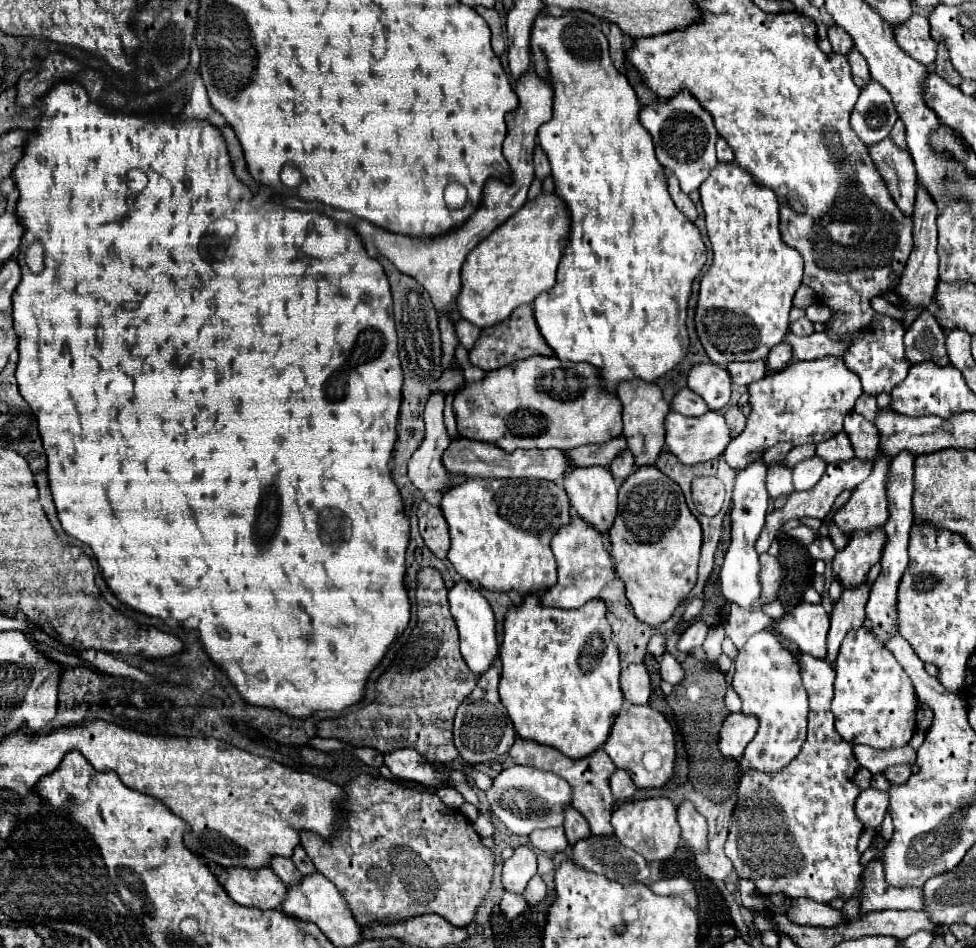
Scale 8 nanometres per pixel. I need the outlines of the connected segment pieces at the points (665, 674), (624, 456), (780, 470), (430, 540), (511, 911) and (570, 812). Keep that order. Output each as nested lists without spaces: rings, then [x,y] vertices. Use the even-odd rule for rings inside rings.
[[[664,653],[664,655],[658,659],[658,663],[660,663],[660,677],[662,677],[664,681],[668,681],[670,685],[678,685],[678,683],[682,681],[682,677],[684,677],[682,665],[680,665],[670,653]]]
[[[626,447],[626,453],[618,453],[618,457],[614,457],[614,461],[610,463],[610,471],[614,473],[614,479],[618,479],[620,483],[636,471],[636,465],[634,465],[634,459],[632,459],[632,453],[628,451]]]
[[[774,463],[772,467],[768,467],[768,477],[766,477],[766,487],[772,499],[780,497],[780,495],[790,495],[794,491],[792,487],[792,471]]]
[[[422,501],[418,507],[418,521],[420,521],[422,539],[428,545],[428,549],[438,559],[444,559],[450,545],[450,535],[448,535],[448,525],[440,507],[434,507],[428,501]]]
[[[504,891],[502,901],[500,901],[500,909],[502,909],[502,913],[506,917],[514,919],[514,917],[518,917],[526,909],[526,899],[522,895],[518,895],[518,893],[506,893]]]
[[[566,805],[566,809],[564,809],[564,831],[566,831],[570,845],[574,845],[576,841],[590,835],[588,821],[572,805]]]

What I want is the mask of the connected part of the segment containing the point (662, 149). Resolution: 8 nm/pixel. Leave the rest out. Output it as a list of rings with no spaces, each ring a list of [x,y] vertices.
[[[682,89],[666,101],[656,99],[652,105],[642,107],[640,123],[654,139],[656,157],[660,165],[676,175],[676,179],[680,181],[680,189],[684,193],[698,189],[700,183],[710,175],[710,171],[718,163],[714,149],[718,131],[714,127],[712,115],[696,101],[692,93],[686,93],[686,89]]]

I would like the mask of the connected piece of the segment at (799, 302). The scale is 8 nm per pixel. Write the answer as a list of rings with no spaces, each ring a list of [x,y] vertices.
[[[802,285],[802,287],[796,291],[792,303],[794,303],[794,307],[798,307],[798,309],[806,309],[806,307],[810,307],[812,303],[816,303],[816,295],[814,295],[814,291],[812,291],[810,287]]]

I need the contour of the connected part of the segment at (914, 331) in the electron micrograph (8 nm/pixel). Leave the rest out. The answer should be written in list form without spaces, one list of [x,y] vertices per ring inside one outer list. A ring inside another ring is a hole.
[[[924,311],[908,329],[904,339],[906,359],[914,363],[934,361],[936,365],[948,365],[946,353],[946,331],[938,325],[936,317],[930,311]]]

